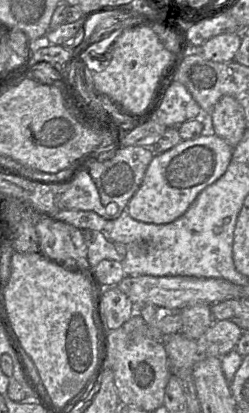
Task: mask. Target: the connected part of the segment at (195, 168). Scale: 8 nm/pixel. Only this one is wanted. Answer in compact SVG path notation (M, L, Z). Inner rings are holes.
M212 132L192 140L182 140L172 149L155 154L141 186L127 204L129 215L137 221L168 224L180 218L207 186L217 181L227 170L233 154L224 139Z

